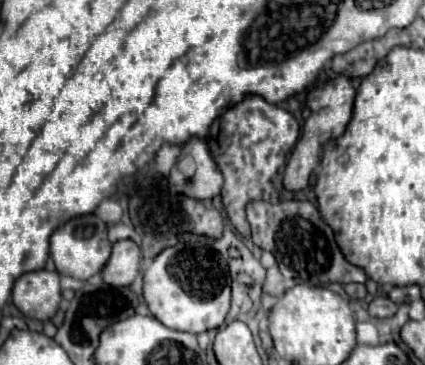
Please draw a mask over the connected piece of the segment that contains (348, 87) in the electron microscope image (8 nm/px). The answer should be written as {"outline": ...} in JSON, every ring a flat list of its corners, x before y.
{"outline":[[338,76,336,80,330,80,326,82,324,86,320,88,314,88,308,92,308,106,312,110,310,118,304,122,304,132,296,144,296,148,292,150,290,154,290,160,288,160,288,166,286,166,286,172,284,172,284,186,288,190,302,190,306,184,308,184,308,178,310,178,310,172,320,164,322,160,322,146,332,140,332,138,338,138,344,134,346,130,346,124,350,122,352,118,352,108,354,108,354,96,356,96,356,90,354,86,350,84,350,80,346,76]]}

